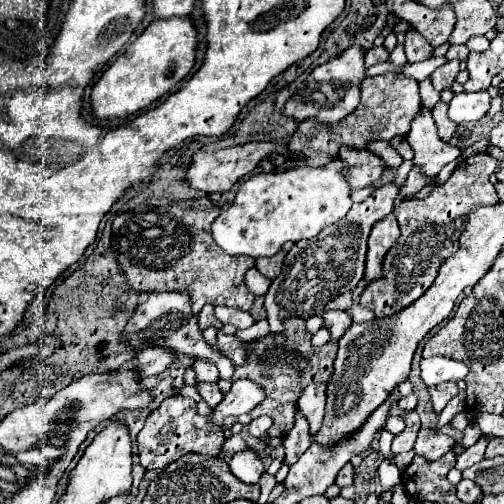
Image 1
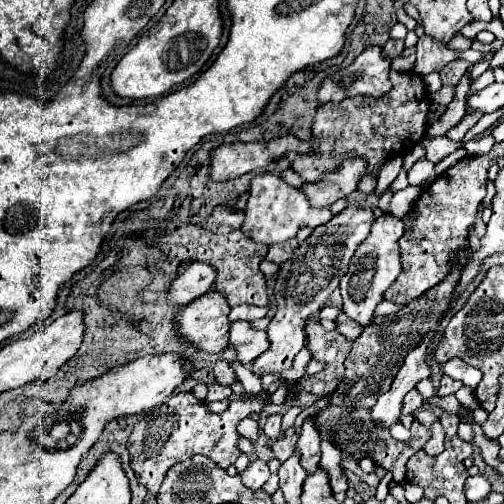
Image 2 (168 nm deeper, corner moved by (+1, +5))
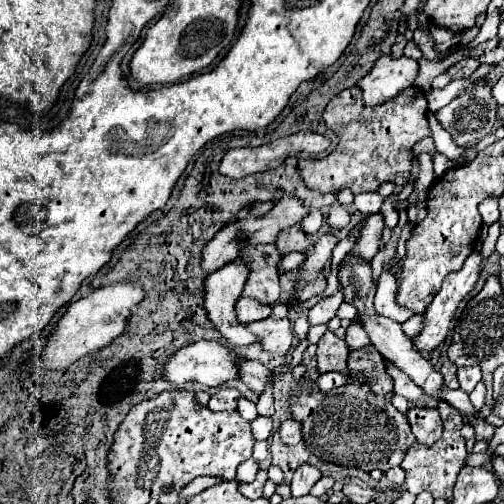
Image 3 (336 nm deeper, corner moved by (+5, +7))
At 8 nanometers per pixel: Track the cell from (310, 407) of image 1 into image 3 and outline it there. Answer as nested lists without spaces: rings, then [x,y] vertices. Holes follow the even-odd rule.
[[[301,465],[291,481],[291,493],[293,497],[301,497],[301,495],[309,495],[311,487],[321,479],[321,471],[311,467],[311,465]]]

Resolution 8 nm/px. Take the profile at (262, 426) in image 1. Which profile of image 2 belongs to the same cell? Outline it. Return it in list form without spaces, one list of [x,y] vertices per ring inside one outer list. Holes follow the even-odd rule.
[[[275,413],[275,415],[269,415],[267,419],[265,419],[265,423],[263,423],[263,433],[267,435],[267,437],[279,437],[281,435],[281,415],[279,413]]]

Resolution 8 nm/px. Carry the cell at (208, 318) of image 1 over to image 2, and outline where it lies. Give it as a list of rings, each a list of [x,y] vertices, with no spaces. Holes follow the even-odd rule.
[[[217,291],[183,307],[173,321],[173,331],[197,351],[219,353],[227,347],[229,303]]]

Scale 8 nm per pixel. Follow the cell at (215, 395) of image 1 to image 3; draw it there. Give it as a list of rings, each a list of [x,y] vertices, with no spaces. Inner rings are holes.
[[[221,389],[217,391],[211,401],[209,407],[213,411],[229,411],[229,409],[237,409],[237,401],[239,401],[241,393],[237,389]]]

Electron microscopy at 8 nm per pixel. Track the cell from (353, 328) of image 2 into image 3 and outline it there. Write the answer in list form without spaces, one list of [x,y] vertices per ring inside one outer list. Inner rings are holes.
[[[351,323],[351,327],[347,329],[347,335],[345,335],[345,341],[347,341],[347,345],[349,345],[351,351],[357,351],[357,349],[363,349],[363,347],[371,345],[369,335],[357,323]]]

